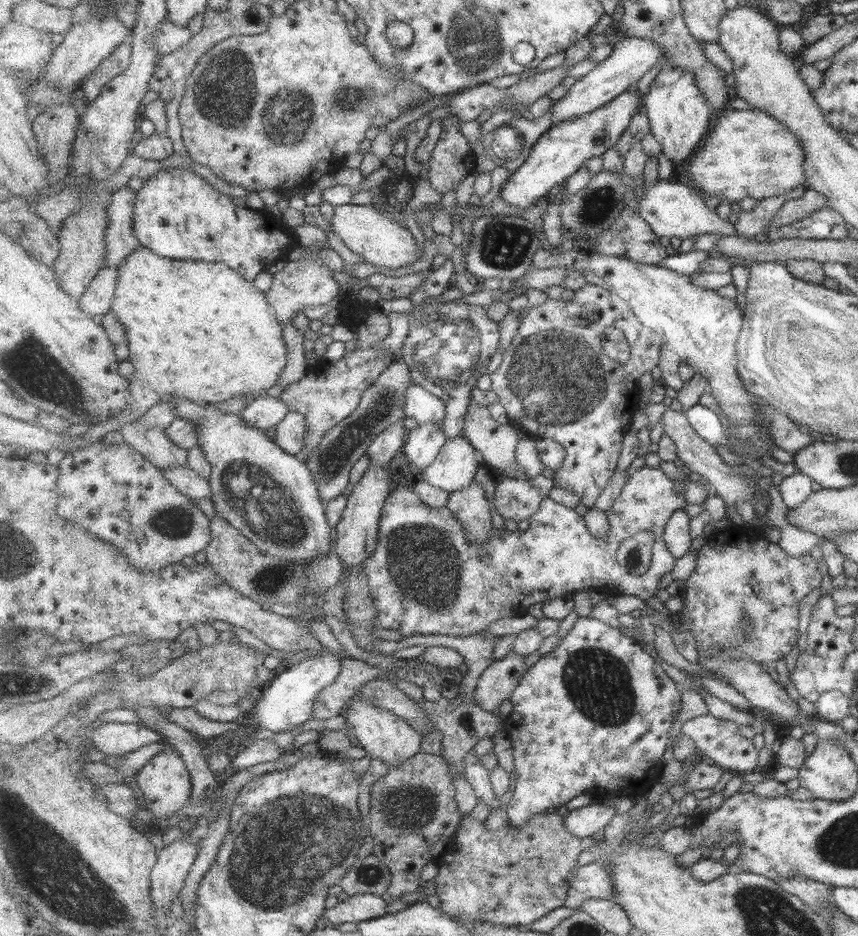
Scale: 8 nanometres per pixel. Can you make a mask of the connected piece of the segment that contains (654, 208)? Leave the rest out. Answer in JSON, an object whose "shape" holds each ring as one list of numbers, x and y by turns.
{"shape":[[661,181,657,186,649,186,644,192,642,200,638,204,640,216,659,237,663,238,696,238,704,234,715,234,723,237,735,236,737,230,735,225,727,219,721,220,716,211,707,208,706,196,697,188,686,186,686,184]]}

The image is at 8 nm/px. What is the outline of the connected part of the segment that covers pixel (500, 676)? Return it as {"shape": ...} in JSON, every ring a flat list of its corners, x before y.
{"shape":[[509,652,493,662,478,682,474,703,485,711,500,715,501,707,511,700,523,676,528,673,525,660,520,654]]}

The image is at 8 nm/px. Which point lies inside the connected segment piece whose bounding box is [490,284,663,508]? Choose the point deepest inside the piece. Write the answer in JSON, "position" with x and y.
{"position":[555,381]}

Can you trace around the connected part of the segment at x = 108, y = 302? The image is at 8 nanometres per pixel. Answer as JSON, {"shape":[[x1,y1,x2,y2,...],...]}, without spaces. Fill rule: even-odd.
{"shape":[[105,267,93,279,88,292,79,300,81,310,88,313,89,317,104,317,111,311,112,302,116,293,119,278,118,268]]}

